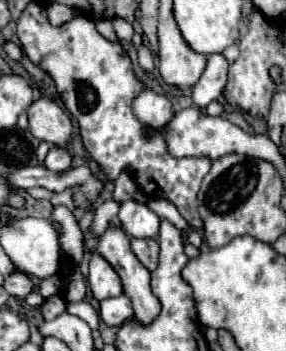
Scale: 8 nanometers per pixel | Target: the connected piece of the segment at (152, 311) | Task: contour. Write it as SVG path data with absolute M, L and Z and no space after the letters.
M113 225L109 227L103 237L99 239L99 245L95 249L97 253L101 253L111 265L113 269L119 273L121 281L123 281L123 291L125 295L131 299L133 303L133 309L135 309L135 319L141 323L141 325L151 325L151 321L155 321L155 317L159 315L161 311L161 305L159 305L159 299L153 295L151 291L151 285L149 285L149 269L135 257L135 253L131 251L131 245L129 245L129 237L125 235L125 231L119 227L119 225Z

